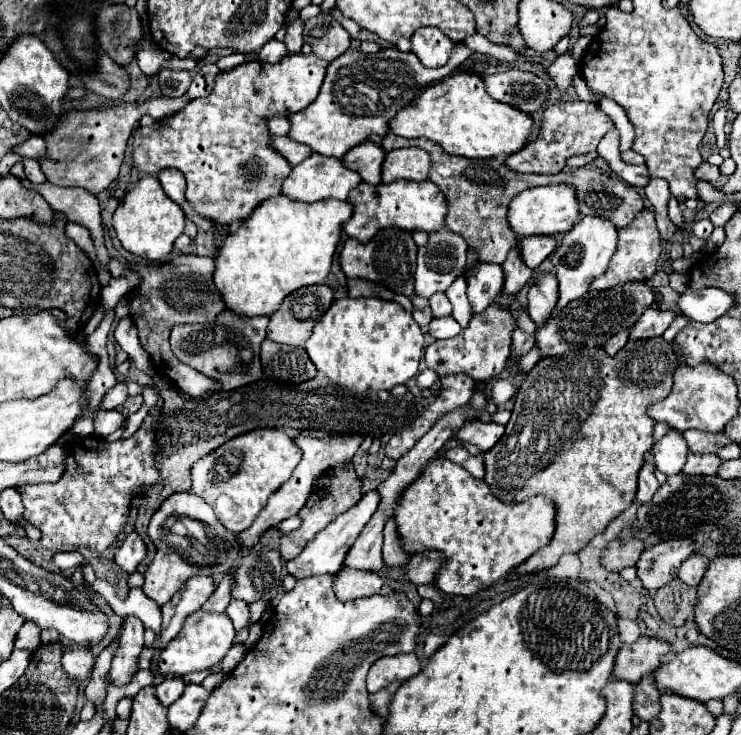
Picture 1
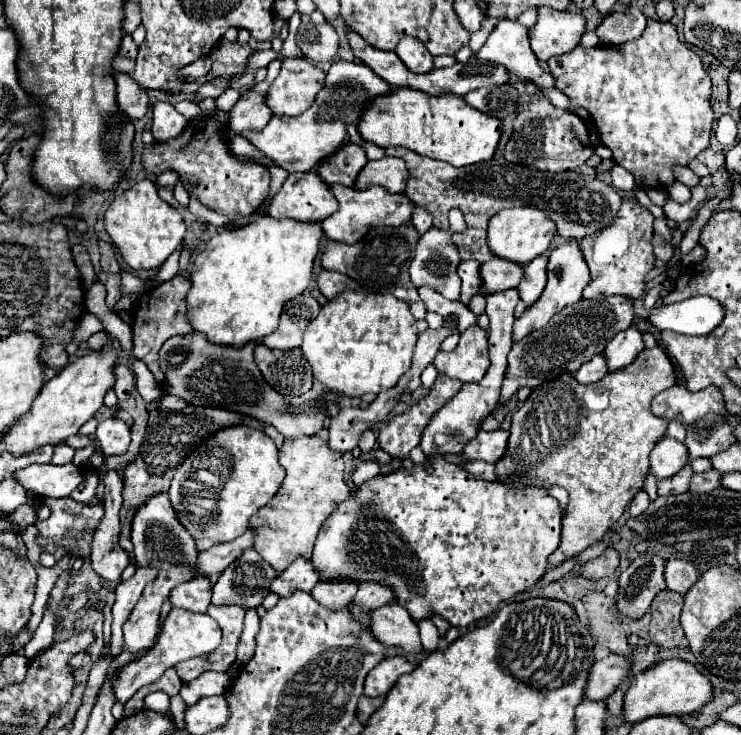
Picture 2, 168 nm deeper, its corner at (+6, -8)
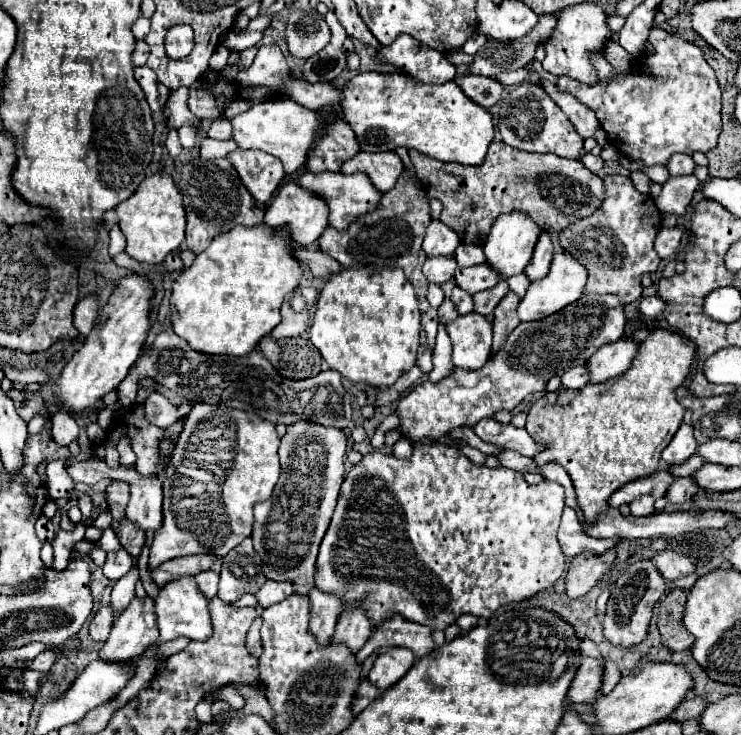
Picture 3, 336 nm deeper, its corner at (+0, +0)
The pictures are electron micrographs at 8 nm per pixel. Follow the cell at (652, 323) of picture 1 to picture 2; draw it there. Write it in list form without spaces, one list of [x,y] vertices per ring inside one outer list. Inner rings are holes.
[[[636,326],[626,328],[624,332],[620,332],[606,348],[604,348],[604,358],[606,358],[606,366],[608,372],[616,372],[616,370],[624,370],[624,366],[632,364],[632,360],[644,350],[644,342],[642,342],[642,332]]]

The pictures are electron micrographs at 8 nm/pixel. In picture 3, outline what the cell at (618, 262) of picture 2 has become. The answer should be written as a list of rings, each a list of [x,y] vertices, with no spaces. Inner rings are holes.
[[[612,174],[604,182],[606,200],[598,212],[560,232],[560,244],[588,268],[590,276],[584,294],[618,294],[622,302],[630,304],[642,298],[642,276],[654,272],[660,264],[660,256],[654,252],[654,238],[662,228],[662,214],[654,198],[640,194],[628,176]]]

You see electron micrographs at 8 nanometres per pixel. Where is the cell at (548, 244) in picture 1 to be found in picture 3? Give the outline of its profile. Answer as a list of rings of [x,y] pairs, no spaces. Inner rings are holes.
[[[486,262],[470,268],[456,268],[454,278],[456,278],[456,284],[460,288],[466,288],[470,294],[494,288],[502,280],[502,276]]]

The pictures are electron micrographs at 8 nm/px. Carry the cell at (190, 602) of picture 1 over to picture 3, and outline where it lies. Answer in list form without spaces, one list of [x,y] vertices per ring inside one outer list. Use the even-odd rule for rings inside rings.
[[[206,570],[206,572],[200,572],[194,576],[200,592],[204,594],[204,598],[214,598],[216,596],[216,590],[218,590],[218,574],[212,572],[212,570]]]

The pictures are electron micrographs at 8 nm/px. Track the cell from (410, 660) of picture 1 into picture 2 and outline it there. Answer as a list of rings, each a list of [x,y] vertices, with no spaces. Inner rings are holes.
[[[394,656],[394,658],[384,658],[380,664],[376,664],[370,674],[366,676],[364,684],[364,694],[366,696],[386,696],[388,690],[396,684],[396,680],[402,674],[412,672],[414,668],[404,656]]]

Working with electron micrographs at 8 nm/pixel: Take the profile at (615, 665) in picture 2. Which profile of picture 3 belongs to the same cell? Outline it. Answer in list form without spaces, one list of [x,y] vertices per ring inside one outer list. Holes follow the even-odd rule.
[[[582,658],[578,676],[574,678],[574,684],[570,688],[570,702],[580,704],[580,702],[596,700],[602,688],[602,676],[604,676],[602,658]]]

